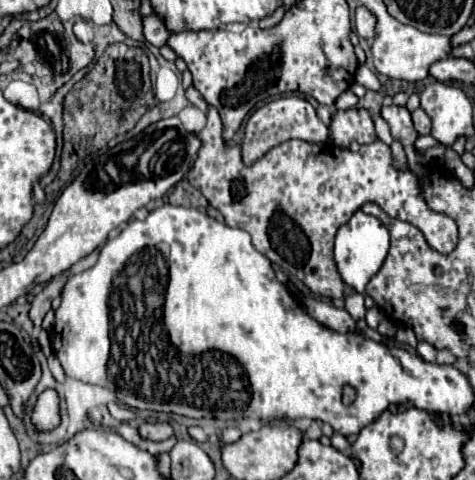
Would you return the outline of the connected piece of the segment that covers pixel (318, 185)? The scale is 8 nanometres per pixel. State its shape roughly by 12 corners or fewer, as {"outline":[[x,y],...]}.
{"outline":[[208,105],[188,171],[230,227],[312,293],[338,299],[334,235],[364,203],[450,253],[380,139],[352,153],[290,139],[252,167]]}

